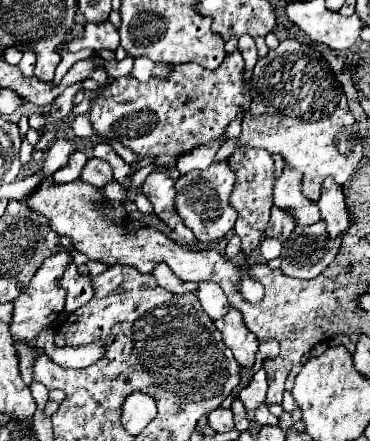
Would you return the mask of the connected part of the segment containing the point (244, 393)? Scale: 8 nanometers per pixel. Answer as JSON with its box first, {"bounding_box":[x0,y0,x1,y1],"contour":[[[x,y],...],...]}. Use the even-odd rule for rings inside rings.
{"bounding_box":[238,368,266,422],"contour":[[[260,368],[256,374],[254,374],[254,378],[252,378],[252,382],[244,388],[244,390],[240,390],[240,394],[238,394],[238,398],[244,402],[244,406],[246,406],[246,412],[248,412],[248,418],[254,422],[254,410],[256,410],[256,406],[258,404],[262,404],[264,400],[266,400],[266,372]]]}

